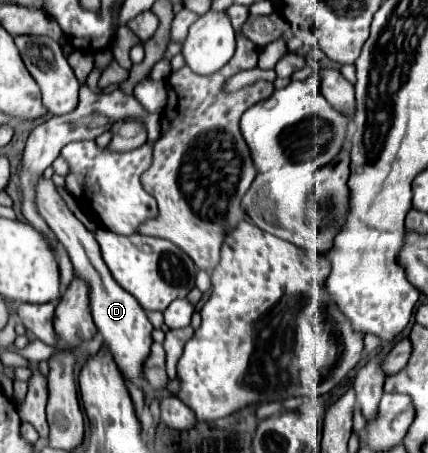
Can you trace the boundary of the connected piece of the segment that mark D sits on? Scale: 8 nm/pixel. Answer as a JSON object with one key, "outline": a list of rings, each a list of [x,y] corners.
{"outline":[[[42,177],[36,191],[38,191],[36,205],[40,209],[40,215],[46,219],[48,227],[54,231],[54,235],[60,239],[60,243],[66,247],[68,257],[74,265],[74,275],[88,285],[90,313],[92,313],[92,319],[94,319],[98,333],[102,335],[102,339],[110,347],[110,353],[114,355],[114,361],[124,371],[124,375],[132,381],[142,381],[140,367],[150,353],[150,345],[152,345],[150,333],[154,329],[152,323],[148,321],[140,303],[112,279],[112,275],[110,275],[110,271],[100,255],[100,247],[94,239],[94,235],[70,213],[70,209],[64,205],[62,197],[58,195],[54,183],[50,179]]]}

